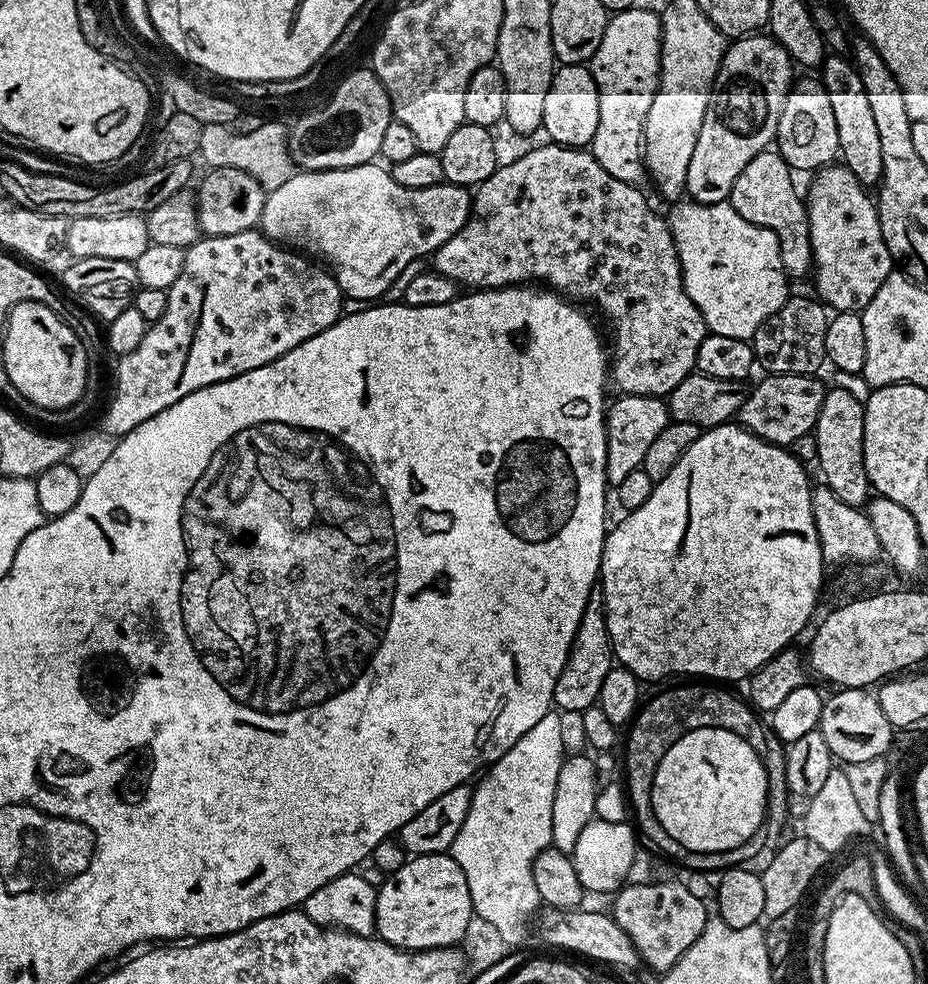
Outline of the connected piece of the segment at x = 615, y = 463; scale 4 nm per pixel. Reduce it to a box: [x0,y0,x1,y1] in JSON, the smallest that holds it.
[605,395,670,485]

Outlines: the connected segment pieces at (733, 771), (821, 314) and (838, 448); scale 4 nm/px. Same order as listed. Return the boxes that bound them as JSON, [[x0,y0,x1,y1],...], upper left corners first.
[[652,728,768,852],[750,295,830,376],[814,386,870,508]]

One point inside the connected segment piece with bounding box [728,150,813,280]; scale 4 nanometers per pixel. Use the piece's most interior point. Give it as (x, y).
(765, 194)

